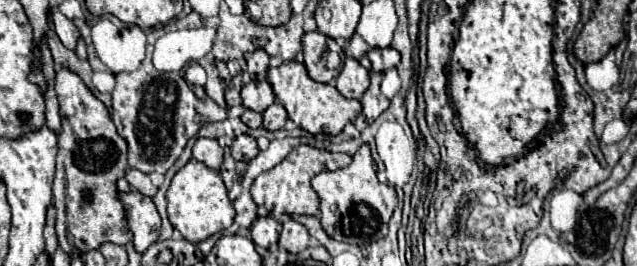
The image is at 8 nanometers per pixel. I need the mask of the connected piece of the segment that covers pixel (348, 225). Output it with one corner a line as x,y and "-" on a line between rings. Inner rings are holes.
363,144
355,152
353,162
347,168
321,172
311,180
311,186
319,196
321,226
331,238
347,244
367,246
373,240
381,240
387,236
387,224
397,206
397,192
393,186
377,180
375,162
367,144

